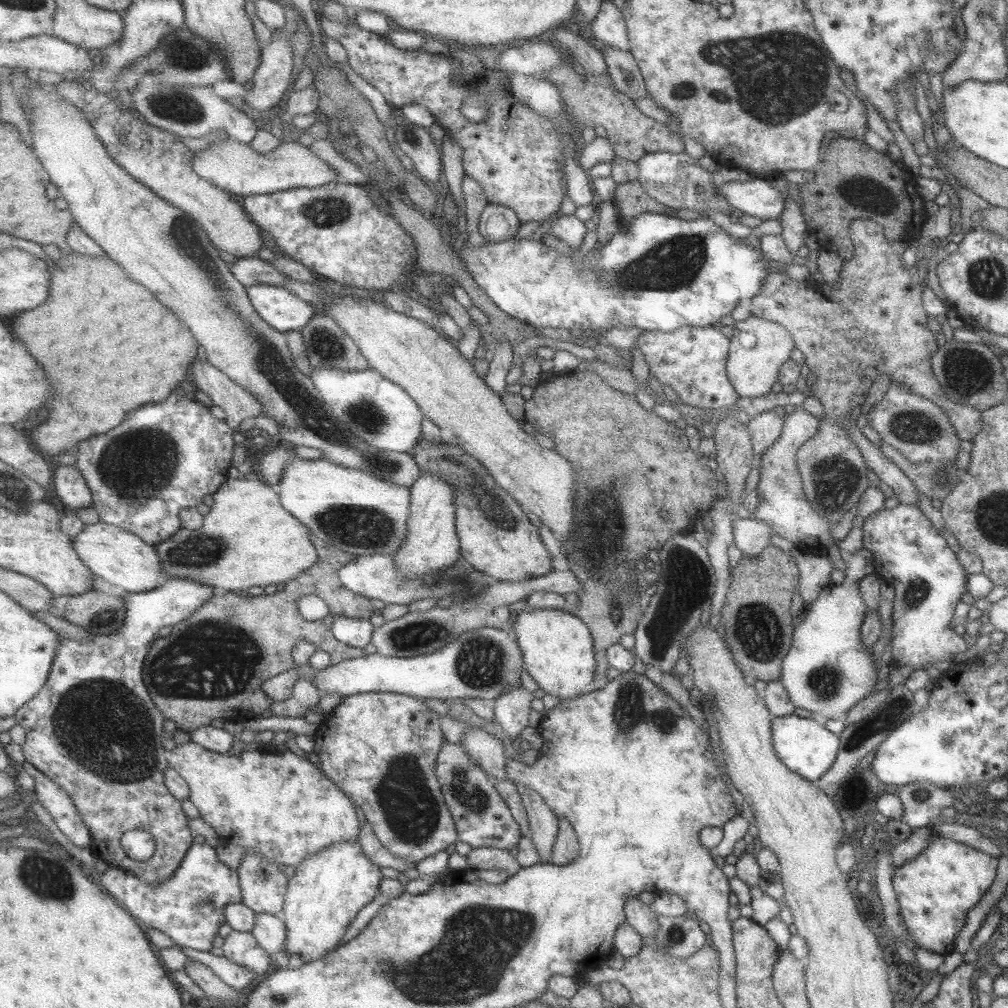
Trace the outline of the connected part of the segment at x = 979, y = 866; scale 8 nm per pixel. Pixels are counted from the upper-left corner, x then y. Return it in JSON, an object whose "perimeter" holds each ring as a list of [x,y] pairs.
{"perimeter":[[[933,835],[927,846],[893,871],[891,882],[899,912],[913,942],[943,956],[954,952],[954,938],[961,930],[966,912],[988,891],[996,877],[998,857],[967,844]]]}

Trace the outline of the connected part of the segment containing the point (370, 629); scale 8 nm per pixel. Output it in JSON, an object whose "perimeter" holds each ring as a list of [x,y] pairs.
{"perimeter":[[[339,616],[334,620],[334,635],[341,642],[361,649],[372,644],[372,636],[375,629],[369,619]]]}

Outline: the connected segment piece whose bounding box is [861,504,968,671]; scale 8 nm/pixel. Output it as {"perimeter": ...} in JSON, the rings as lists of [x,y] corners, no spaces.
{"perimeter":[[[899,504],[893,508],[882,508],[870,514],[861,523],[862,548],[871,552],[874,560],[903,560],[911,568],[907,576],[899,576],[889,585],[894,587],[891,609],[891,630],[889,643],[890,657],[895,665],[911,666],[912,669],[925,671],[936,663],[942,666],[944,658],[950,654],[963,652],[967,645],[963,638],[955,633],[952,624],[953,608],[966,592],[967,573],[959,564],[956,554],[947,547],[945,538],[937,532],[919,508]]]}

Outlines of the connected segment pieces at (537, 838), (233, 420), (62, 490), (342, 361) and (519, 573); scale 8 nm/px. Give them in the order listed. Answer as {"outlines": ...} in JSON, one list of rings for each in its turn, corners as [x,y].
{"outlines":[[[[519,781],[515,785],[528,814],[530,836],[538,846],[542,862],[545,863],[546,860],[549,862],[554,857],[554,846],[560,831],[560,818],[548,806],[542,794],[534,788]]],[[[195,358],[190,368],[199,394],[208,397],[210,403],[225,410],[226,421],[237,431],[245,418],[261,416],[264,404],[245,387],[237,384],[226,372],[213,366],[208,359]]],[[[75,465],[54,466],[55,480],[54,488],[56,494],[64,505],[71,510],[86,509],[91,505],[97,506],[94,502],[94,494],[79,467]]],[[[319,312],[301,330],[314,367],[358,371],[370,368],[359,344],[331,316]]],[[[425,436],[421,438],[421,444],[406,453],[410,454],[423,466],[423,475],[437,474],[441,479],[447,479],[447,483],[455,487],[454,502],[456,502],[458,517],[458,533],[462,546],[462,556],[477,570],[489,574],[494,580],[499,581],[529,581],[535,577],[542,577],[551,572],[551,555],[547,552],[539,528],[529,522],[527,513],[517,504],[516,498],[505,488],[502,488],[493,478],[491,471],[472,454],[459,445],[454,449],[451,444],[429,442]]]]}

